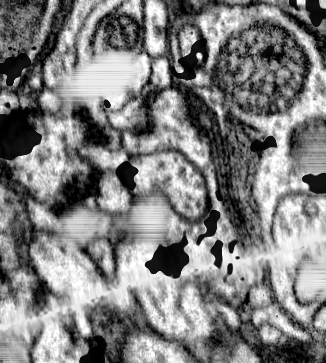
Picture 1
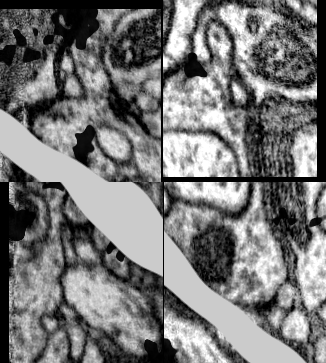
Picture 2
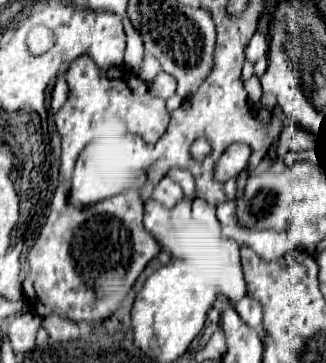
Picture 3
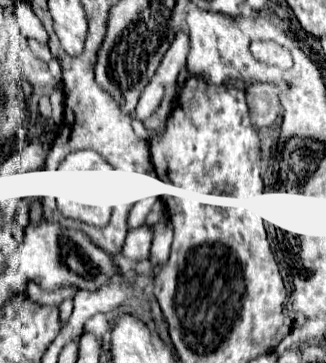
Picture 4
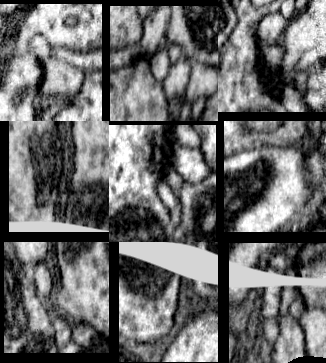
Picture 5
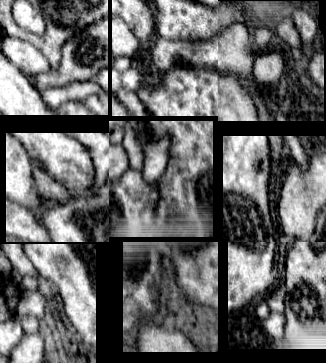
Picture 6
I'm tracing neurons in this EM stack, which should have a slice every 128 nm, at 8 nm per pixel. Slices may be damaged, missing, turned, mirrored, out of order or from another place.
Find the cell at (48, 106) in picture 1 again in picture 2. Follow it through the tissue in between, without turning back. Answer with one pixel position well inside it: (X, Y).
(74, 89)

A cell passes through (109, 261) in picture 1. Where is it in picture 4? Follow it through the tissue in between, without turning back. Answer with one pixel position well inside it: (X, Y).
(137, 246)

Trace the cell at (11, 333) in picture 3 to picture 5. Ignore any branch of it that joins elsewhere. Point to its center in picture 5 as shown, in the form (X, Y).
(62, 330)

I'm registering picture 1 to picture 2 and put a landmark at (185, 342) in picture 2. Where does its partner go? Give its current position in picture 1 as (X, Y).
(186, 329)

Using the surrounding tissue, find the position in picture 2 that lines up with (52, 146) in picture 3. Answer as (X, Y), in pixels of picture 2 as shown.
(262, 132)

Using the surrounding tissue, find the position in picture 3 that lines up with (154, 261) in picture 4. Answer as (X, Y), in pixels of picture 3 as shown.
(156, 221)

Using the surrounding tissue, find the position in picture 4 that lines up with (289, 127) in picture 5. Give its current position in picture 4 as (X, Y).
(56, 211)

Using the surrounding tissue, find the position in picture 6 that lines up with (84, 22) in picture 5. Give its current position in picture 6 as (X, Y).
(206, 23)

